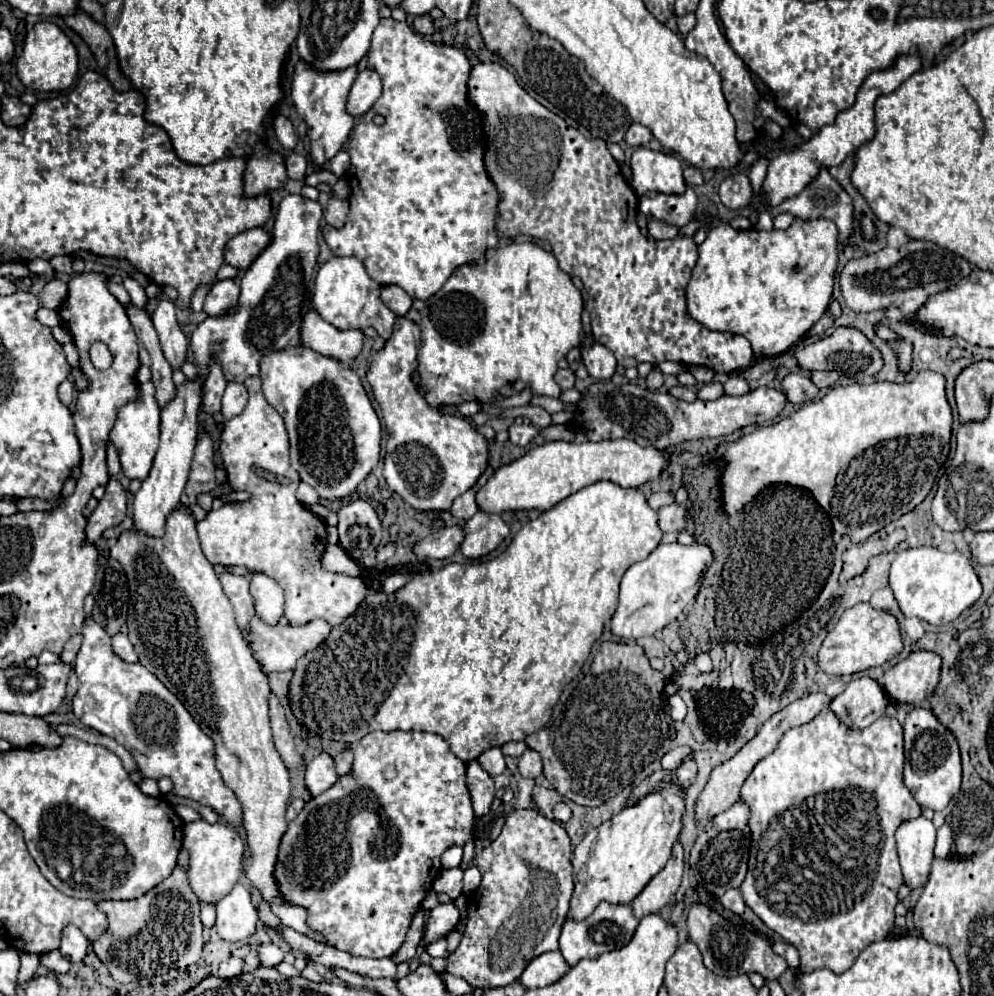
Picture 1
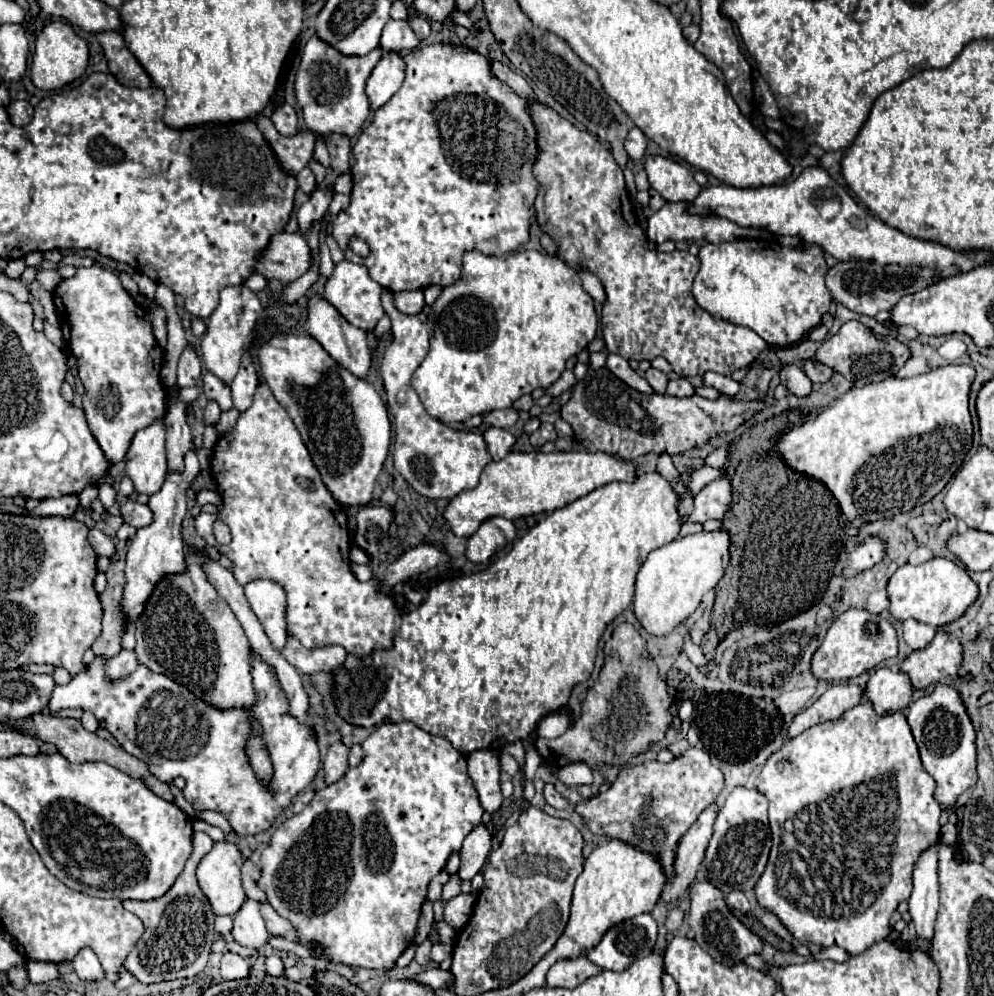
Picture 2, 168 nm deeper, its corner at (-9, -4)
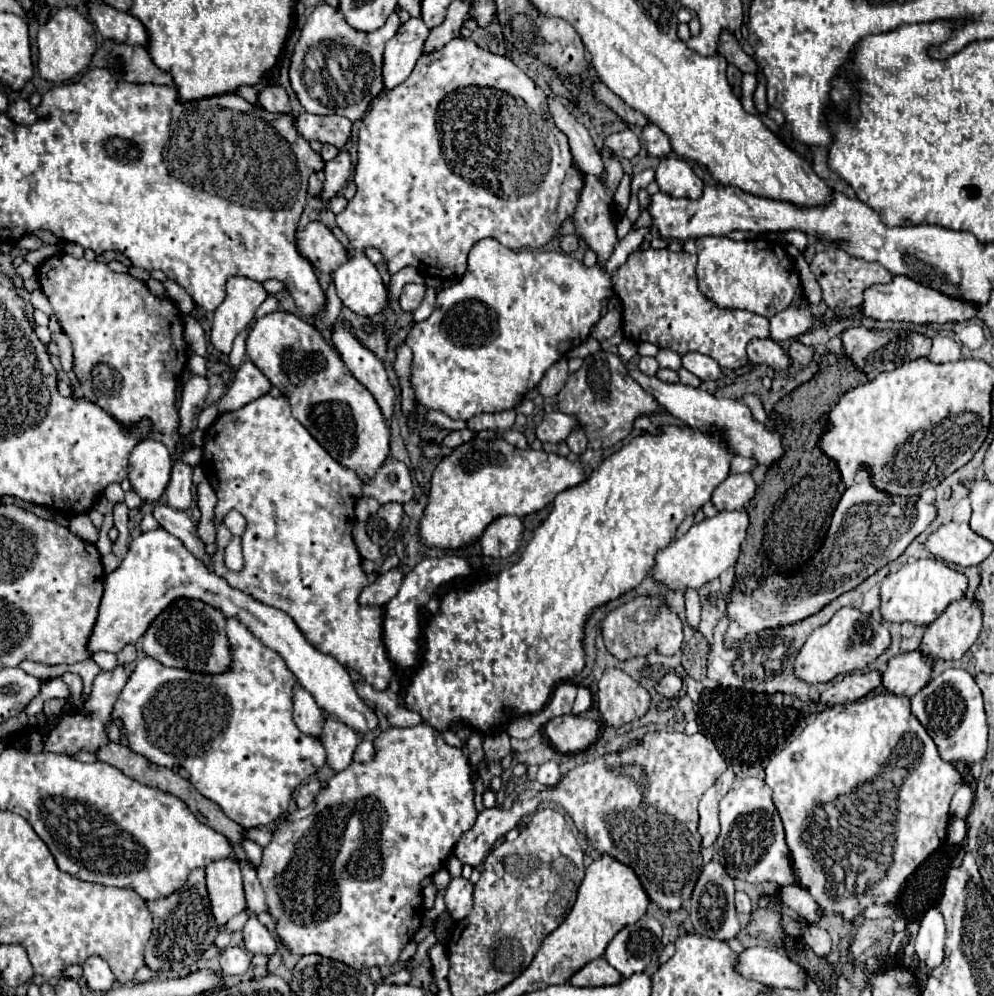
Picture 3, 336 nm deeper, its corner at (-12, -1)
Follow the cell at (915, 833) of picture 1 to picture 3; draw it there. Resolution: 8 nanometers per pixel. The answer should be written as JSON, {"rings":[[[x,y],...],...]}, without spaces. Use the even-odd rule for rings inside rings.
{"rings":[[[928,909],[920,919],[920,929],[916,935],[916,955],[930,971],[944,959],[944,917],[940,909]]]}

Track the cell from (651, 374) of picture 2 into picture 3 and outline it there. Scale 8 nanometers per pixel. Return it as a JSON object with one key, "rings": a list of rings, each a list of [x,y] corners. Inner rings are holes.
{"rings":[[[640,357],[638,369],[640,369],[644,375],[656,375],[656,371],[658,371],[660,367],[658,367],[658,361],[656,361],[654,357]]]}

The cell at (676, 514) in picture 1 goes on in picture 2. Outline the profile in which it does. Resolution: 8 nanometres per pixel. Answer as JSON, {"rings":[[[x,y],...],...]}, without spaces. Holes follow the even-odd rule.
{"rings":[[[727,478],[713,480],[693,500],[693,514],[685,522],[707,522],[711,518],[723,518],[729,510],[733,496],[731,482]]]}

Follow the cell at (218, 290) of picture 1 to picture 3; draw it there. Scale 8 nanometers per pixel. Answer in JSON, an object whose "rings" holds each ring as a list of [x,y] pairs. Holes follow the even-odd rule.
{"rings":[[[230,277],[226,283],[226,299],[214,311],[210,343],[218,353],[228,355],[240,331],[248,327],[256,309],[266,301],[268,293],[262,283],[248,277]]]}

